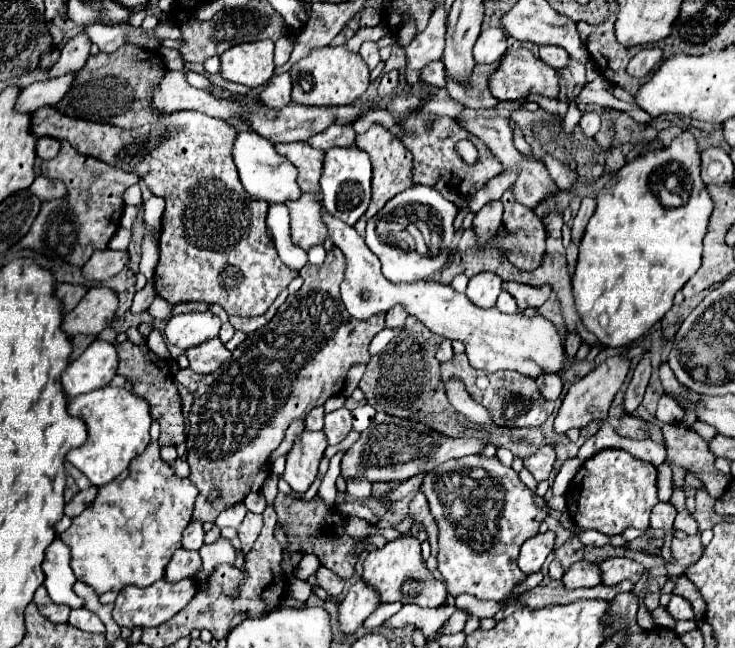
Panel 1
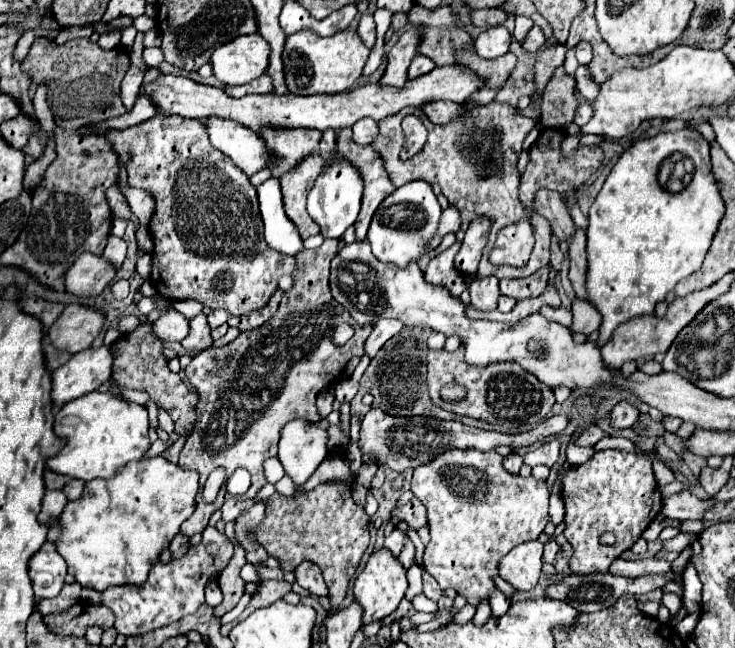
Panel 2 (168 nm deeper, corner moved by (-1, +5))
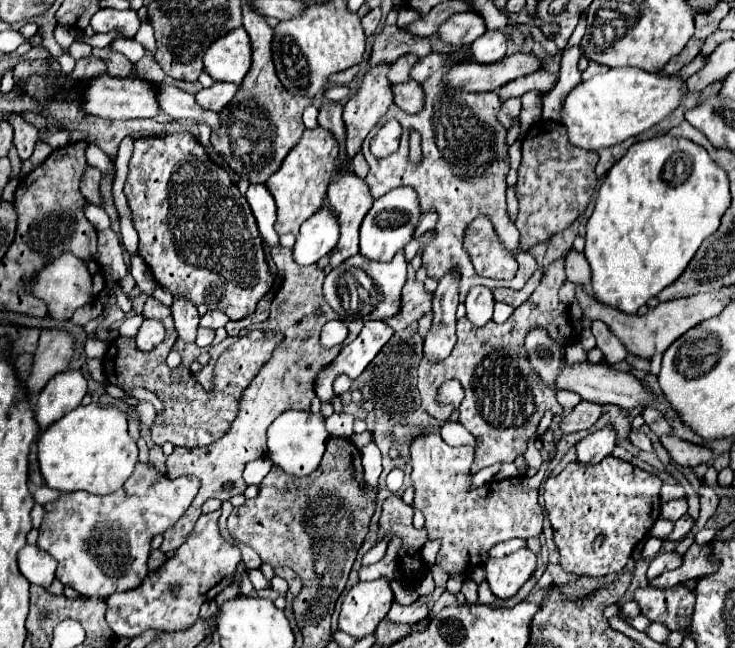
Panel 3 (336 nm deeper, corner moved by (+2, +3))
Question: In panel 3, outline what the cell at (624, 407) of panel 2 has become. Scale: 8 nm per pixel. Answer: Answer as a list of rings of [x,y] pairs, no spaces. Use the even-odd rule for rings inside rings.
[[[605,427],[597,433],[587,435],[577,443],[577,463],[581,465],[597,465],[607,455],[611,455],[615,447],[615,431],[613,427]]]

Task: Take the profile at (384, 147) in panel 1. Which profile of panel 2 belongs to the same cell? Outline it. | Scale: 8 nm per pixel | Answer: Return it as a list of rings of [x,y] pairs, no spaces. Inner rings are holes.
[[[346,127],[346,129],[338,131],[338,147],[342,147],[342,155],[346,155],[346,159],[350,159],[352,163],[358,163],[358,169],[362,171],[362,175],[366,179],[362,209],[354,223],[356,239],[366,239],[366,231],[368,231],[374,211],[396,187],[390,181],[390,175],[386,173],[386,165],[372,143],[370,145],[354,143],[352,131]]]

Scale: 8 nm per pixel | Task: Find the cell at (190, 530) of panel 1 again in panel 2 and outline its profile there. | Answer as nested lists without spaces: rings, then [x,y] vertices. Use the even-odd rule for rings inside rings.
[[[178,535],[178,539],[176,541],[172,541],[170,543],[170,551],[174,553],[174,557],[184,557],[188,551],[192,549],[192,543],[190,543],[190,537],[186,537],[186,535]]]

